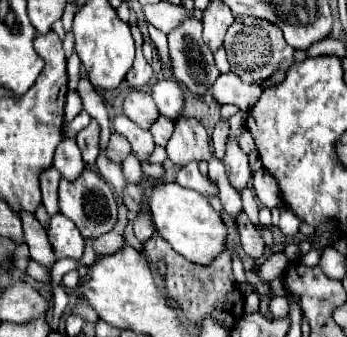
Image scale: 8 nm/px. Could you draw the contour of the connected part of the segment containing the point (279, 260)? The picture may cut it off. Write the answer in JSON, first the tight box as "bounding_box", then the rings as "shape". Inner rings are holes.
{"bounding_box":[260,253,288,281],"shape":[[[272,253],[272,259],[266,259],[266,261],[260,265],[260,277],[262,277],[264,281],[278,279],[278,277],[282,277],[286,265],[288,265],[288,257],[286,257],[284,253]]]}

